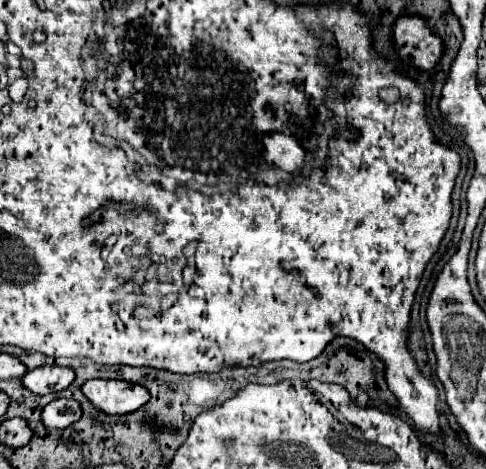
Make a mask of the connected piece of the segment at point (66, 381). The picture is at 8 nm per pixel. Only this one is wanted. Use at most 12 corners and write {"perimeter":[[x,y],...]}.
{"perimeter":[[43,365],[21,381],[37,395],[67,389],[71,367]]}

